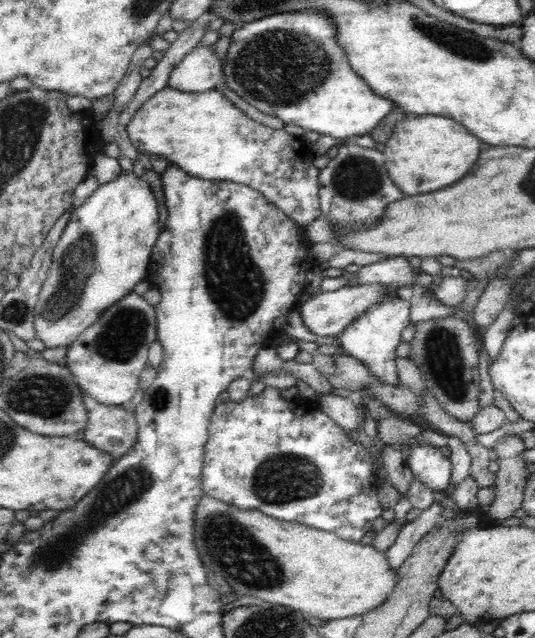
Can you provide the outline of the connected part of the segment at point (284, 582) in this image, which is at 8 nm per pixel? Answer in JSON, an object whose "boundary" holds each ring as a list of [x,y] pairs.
{"boundary":[[[205,495],[194,512],[194,545],[204,566],[224,577],[237,596],[254,596],[327,621],[360,616],[378,608],[398,582],[397,570],[388,565],[385,551],[372,544],[350,542],[331,532],[278,520],[259,510],[242,510]]]}

